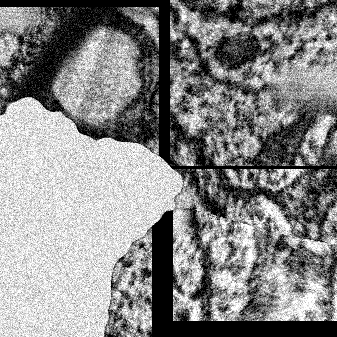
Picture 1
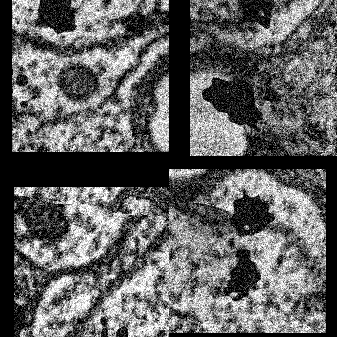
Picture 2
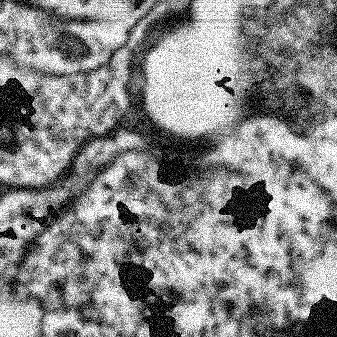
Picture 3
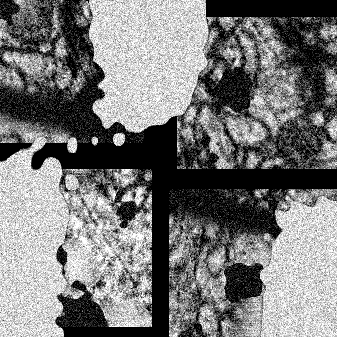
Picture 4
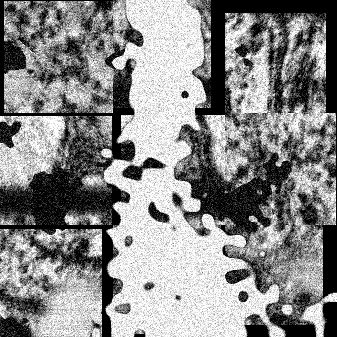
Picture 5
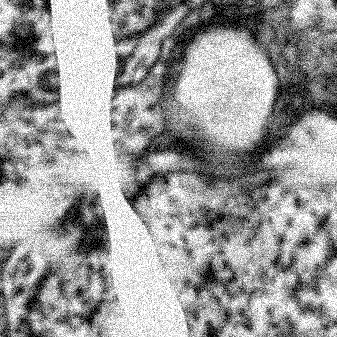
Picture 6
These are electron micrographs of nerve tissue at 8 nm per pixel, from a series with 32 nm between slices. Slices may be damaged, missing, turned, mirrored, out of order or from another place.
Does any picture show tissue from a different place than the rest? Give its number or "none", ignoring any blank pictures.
4

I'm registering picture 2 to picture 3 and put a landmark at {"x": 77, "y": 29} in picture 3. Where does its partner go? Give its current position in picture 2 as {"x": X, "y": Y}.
{"x": 82, "y": 59}

